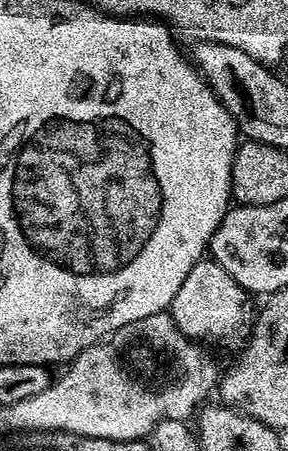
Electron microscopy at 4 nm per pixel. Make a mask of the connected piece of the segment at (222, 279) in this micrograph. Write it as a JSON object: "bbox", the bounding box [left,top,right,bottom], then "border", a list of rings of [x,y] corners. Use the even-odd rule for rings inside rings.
{"bbox":[170,260,248,338],"border":[[[202,260],[194,264],[186,280],[182,280],[182,288],[178,288],[174,296],[170,313],[187,338],[228,338],[235,330],[242,329],[248,318],[248,306],[244,298],[246,291],[234,281],[230,272],[226,272],[226,268],[214,260]]]}

